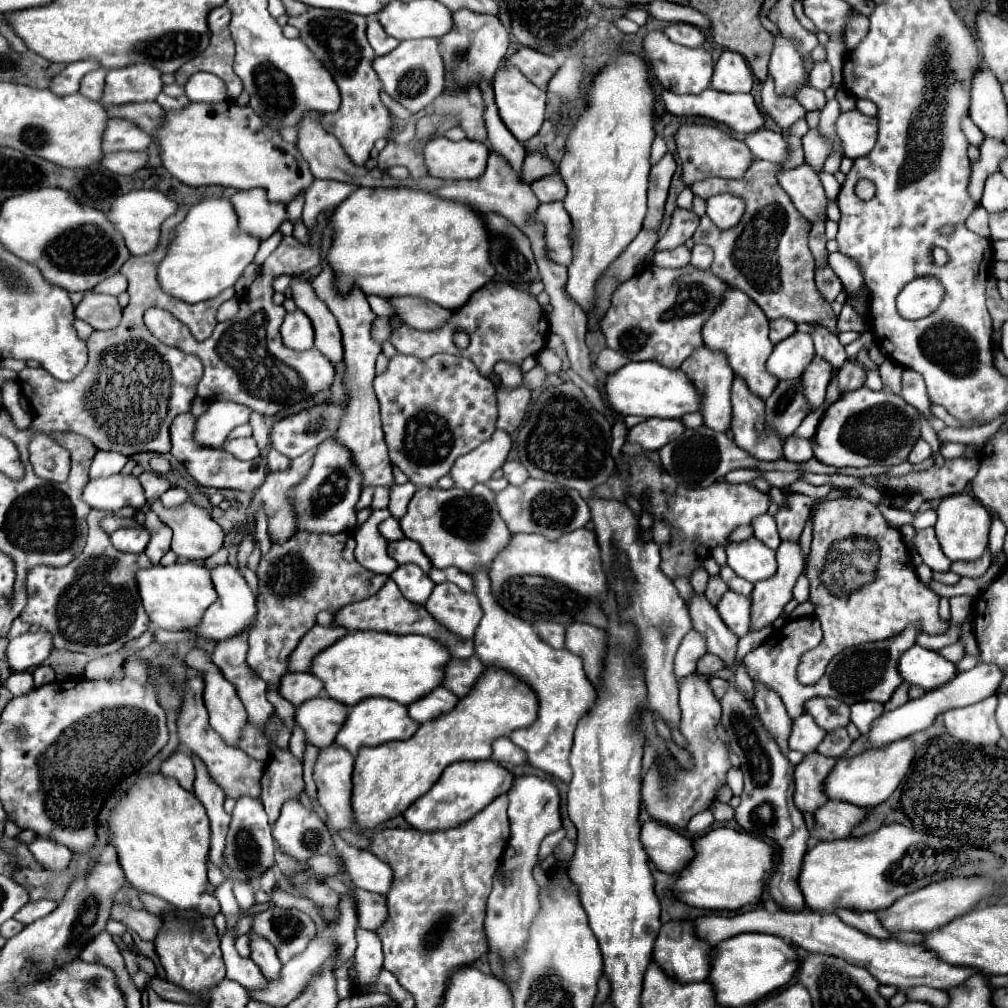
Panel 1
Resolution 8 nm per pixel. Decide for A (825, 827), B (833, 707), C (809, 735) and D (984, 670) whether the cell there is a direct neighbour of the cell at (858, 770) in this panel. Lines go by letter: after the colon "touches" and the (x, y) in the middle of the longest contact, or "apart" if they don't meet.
A: touches (849, 802)
B: apart
C: apart
D: touches (887, 743)

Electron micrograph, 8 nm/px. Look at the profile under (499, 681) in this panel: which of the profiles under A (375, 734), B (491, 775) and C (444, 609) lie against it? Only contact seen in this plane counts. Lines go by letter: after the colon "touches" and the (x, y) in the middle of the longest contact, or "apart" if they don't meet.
A: touches (388, 741)
B: touches (441, 775)
C: apart

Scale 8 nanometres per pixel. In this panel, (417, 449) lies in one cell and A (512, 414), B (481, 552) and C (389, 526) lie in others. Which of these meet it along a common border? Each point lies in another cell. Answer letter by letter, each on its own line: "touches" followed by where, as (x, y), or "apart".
A: touches (496, 405)
B: touches (427, 486)
C: apart

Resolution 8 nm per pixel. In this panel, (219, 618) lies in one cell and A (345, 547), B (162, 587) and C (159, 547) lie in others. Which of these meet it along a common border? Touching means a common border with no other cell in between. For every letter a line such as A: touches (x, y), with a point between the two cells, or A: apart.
A: touches (256, 612)
B: touches (210, 605)
C: apart

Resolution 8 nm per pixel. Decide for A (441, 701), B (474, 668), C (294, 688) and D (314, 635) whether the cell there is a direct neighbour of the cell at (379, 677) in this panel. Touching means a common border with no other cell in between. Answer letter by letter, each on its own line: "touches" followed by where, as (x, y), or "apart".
A: touches (425, 694)
B: touches (444, 670)
C: touches (319, 679)
D: touches (327, 648)

